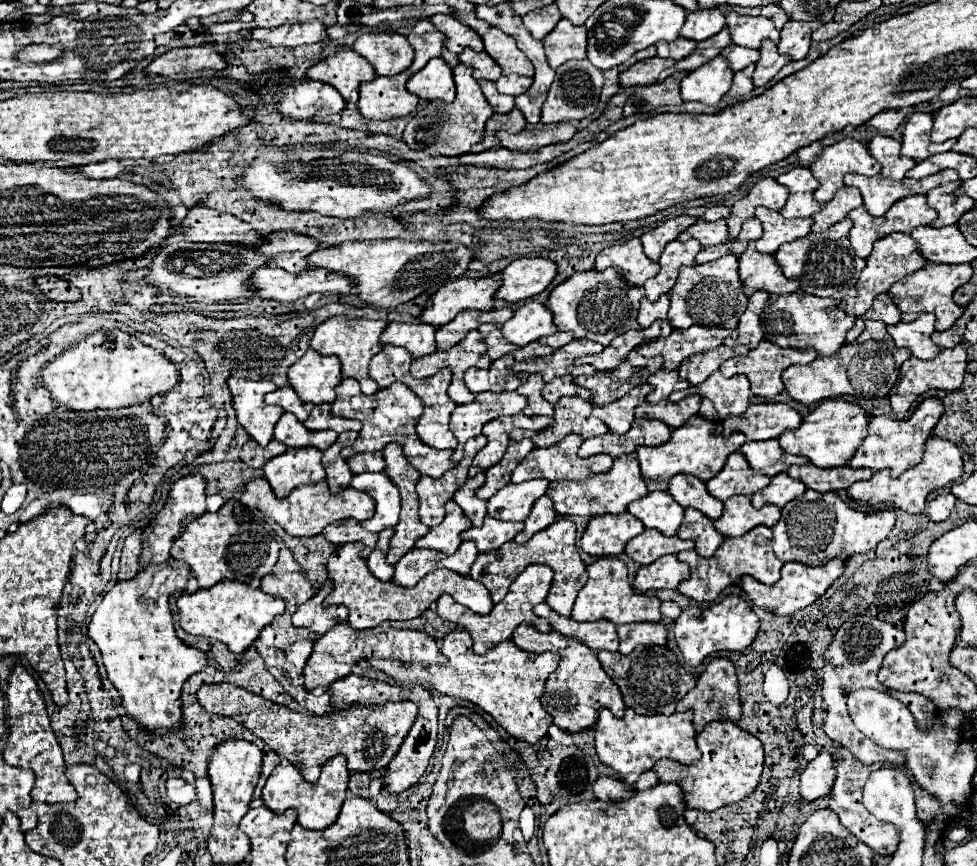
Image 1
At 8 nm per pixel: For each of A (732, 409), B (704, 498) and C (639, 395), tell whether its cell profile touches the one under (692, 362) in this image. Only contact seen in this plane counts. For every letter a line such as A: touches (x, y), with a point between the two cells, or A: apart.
A: touches (707, 377)
B: apart
C: apart

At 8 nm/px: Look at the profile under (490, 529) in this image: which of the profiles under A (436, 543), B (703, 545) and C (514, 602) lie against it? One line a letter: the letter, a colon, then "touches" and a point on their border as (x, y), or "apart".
A: touches (462, 532)
B: apart
C: apart

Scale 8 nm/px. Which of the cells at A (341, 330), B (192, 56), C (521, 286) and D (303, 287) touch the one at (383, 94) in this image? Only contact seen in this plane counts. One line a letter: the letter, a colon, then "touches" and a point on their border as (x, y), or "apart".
A: apart
B: apart
C: apart
D: apart

